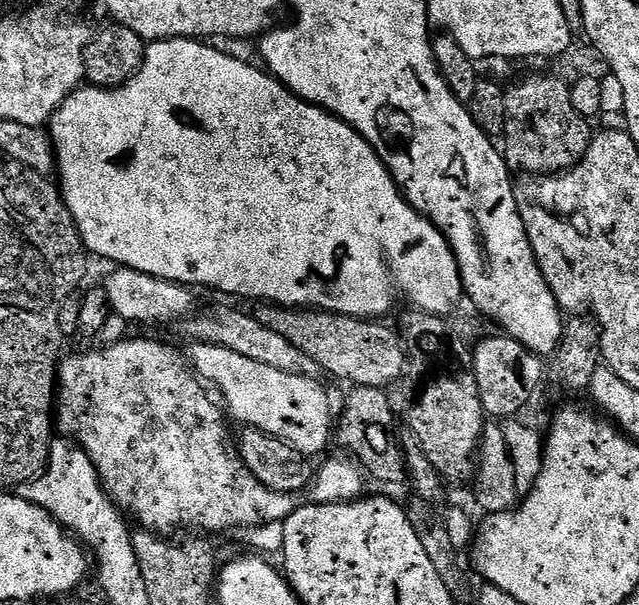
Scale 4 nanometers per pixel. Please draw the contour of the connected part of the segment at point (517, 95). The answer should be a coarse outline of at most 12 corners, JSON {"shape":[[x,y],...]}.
{"shape":[[568,82],[504,92],[501,152],[519,175],[566,171],[593,129]]}

